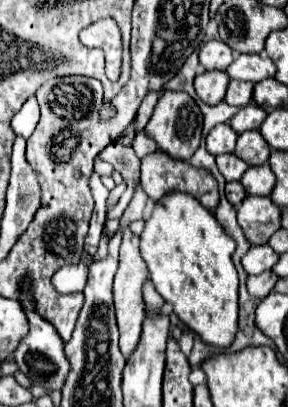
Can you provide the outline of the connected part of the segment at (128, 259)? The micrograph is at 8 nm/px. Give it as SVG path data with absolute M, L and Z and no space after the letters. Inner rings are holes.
M129 228L121 230L121 254L119 254L119 270L115 274L115 284L113 284L113 300L115 300L115 316L117 316L117 326L119 326L119 348L127 356L133 352L133 346L137 346L137 340L141 336L141 324L143 324L143 296L141 296L141 286L147 278L147 268L139 252L139 236L135 236Z

